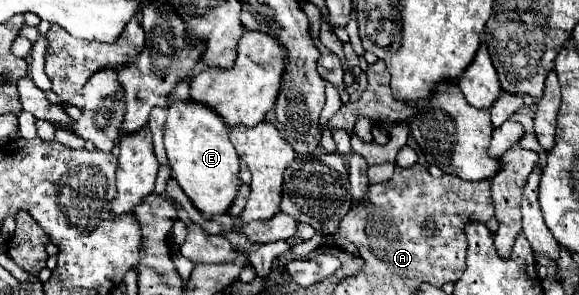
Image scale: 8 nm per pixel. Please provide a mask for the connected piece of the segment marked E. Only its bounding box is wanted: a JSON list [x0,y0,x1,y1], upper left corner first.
[164,102,240,218]

